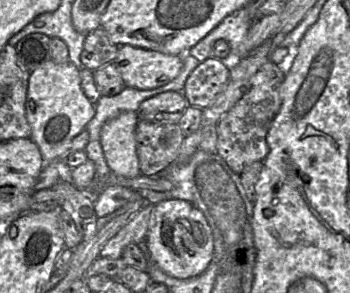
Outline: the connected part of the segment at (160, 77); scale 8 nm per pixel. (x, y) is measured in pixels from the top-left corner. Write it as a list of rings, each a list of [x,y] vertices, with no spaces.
[[[122,45],[113,62],[125,86],[149,90],[163,86],[178,76],[183,66],[183,55]]]

